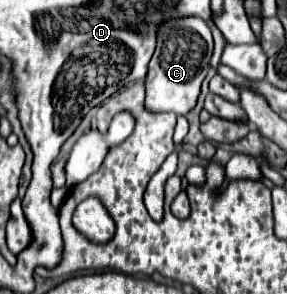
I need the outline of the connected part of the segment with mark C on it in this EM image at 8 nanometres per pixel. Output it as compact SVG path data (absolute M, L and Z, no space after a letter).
M201 18L171 20L159 28L157 48L149 62L145 78L145 110L149 112L175 112L189 114L199 98L203 78L209 70L209 58L213 52L211 30Z

